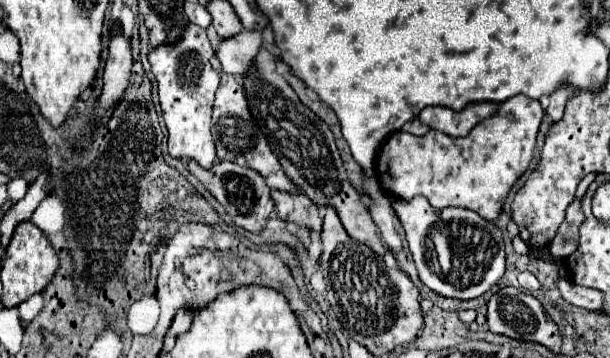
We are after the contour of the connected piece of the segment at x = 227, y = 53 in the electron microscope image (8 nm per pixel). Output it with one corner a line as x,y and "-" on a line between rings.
242,29
234,37
220,39
216,47
216,57
222,65
222,71
228,71
230,75
242,75
246,67
250,67
250,59
258,53
262,41
258,29

